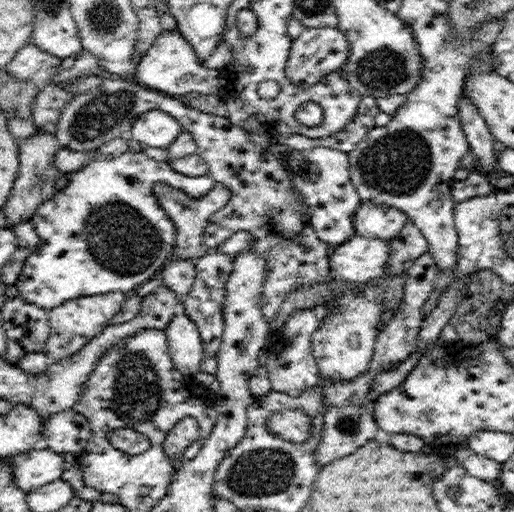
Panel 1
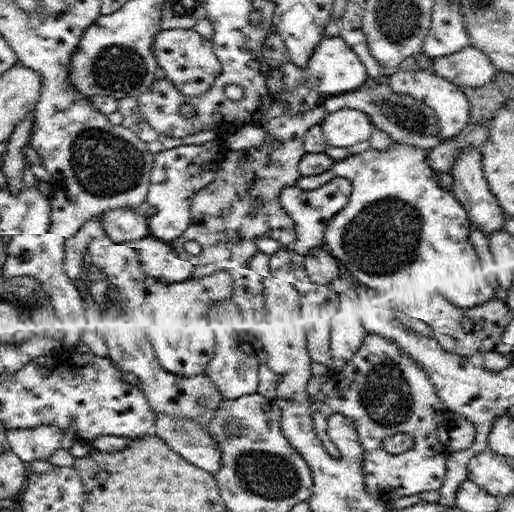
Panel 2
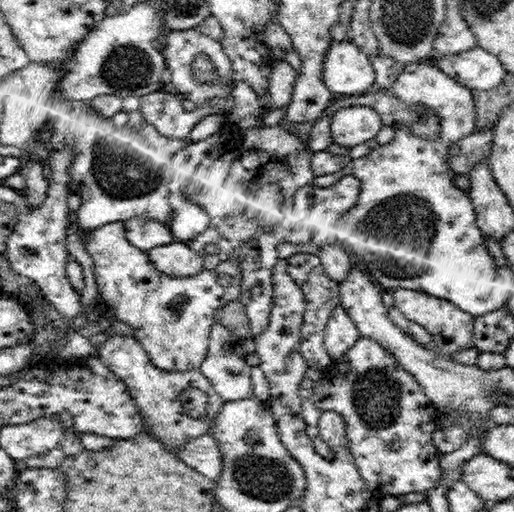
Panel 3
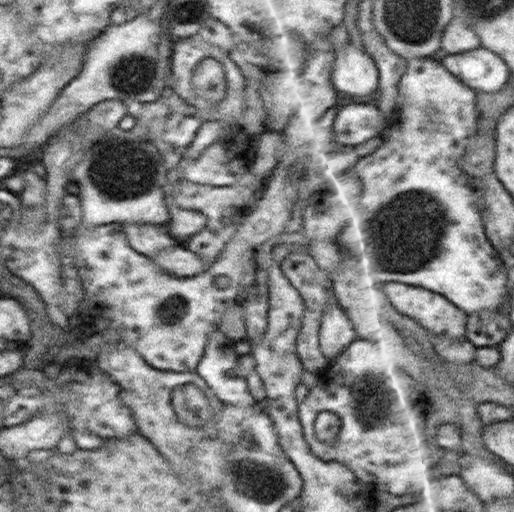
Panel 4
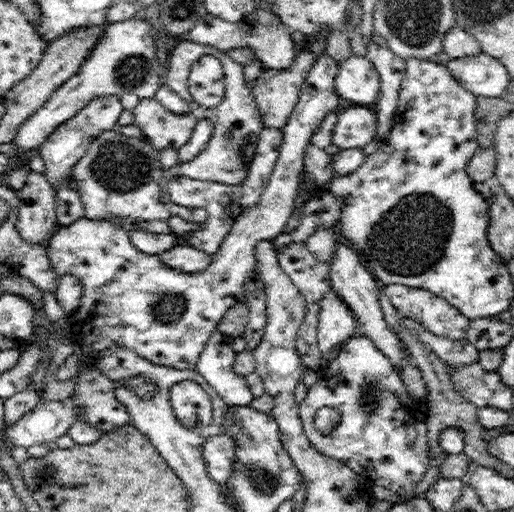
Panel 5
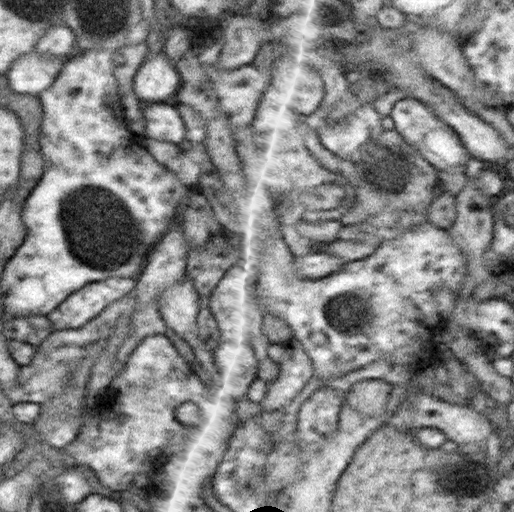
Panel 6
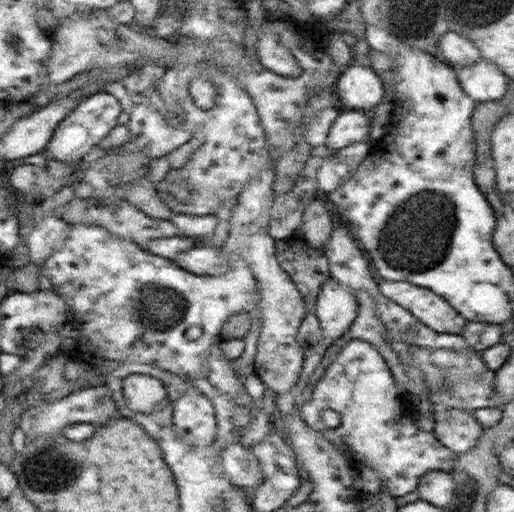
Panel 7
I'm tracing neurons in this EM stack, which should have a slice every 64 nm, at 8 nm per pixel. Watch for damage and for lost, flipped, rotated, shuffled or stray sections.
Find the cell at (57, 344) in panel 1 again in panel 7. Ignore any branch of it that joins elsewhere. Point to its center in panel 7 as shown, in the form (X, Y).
(431, 308)

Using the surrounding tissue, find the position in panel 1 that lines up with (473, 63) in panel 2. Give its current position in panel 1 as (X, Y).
(27, 64)

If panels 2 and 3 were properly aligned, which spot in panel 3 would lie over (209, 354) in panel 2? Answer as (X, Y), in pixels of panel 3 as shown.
(201, 355)

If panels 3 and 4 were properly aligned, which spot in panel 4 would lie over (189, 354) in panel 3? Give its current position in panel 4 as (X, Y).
(185, 356)

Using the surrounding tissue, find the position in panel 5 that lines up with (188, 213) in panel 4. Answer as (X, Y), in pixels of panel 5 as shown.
(187, 209)

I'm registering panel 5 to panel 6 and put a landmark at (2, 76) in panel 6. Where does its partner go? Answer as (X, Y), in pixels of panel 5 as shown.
(513, 81)

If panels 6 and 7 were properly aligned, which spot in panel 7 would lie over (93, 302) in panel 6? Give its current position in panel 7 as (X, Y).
(422, 307)

